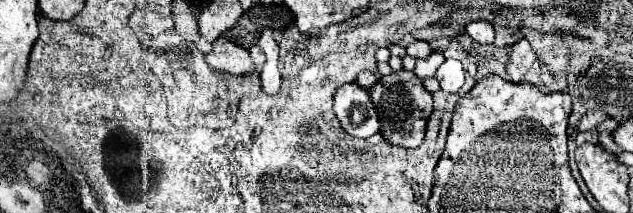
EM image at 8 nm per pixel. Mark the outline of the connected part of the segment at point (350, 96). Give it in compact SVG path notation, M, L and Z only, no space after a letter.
M357 82L343 84L333 96L333 110L345 132L369 138L379 132L381 118L379 112L365 88Z

